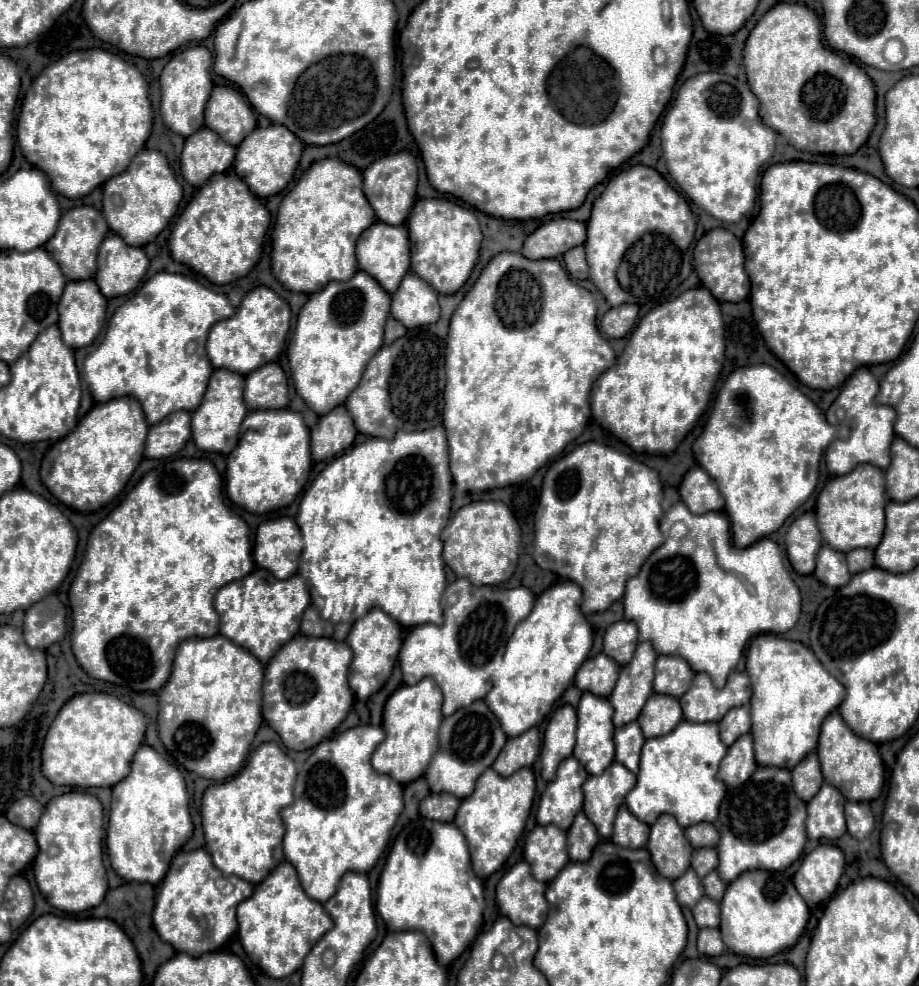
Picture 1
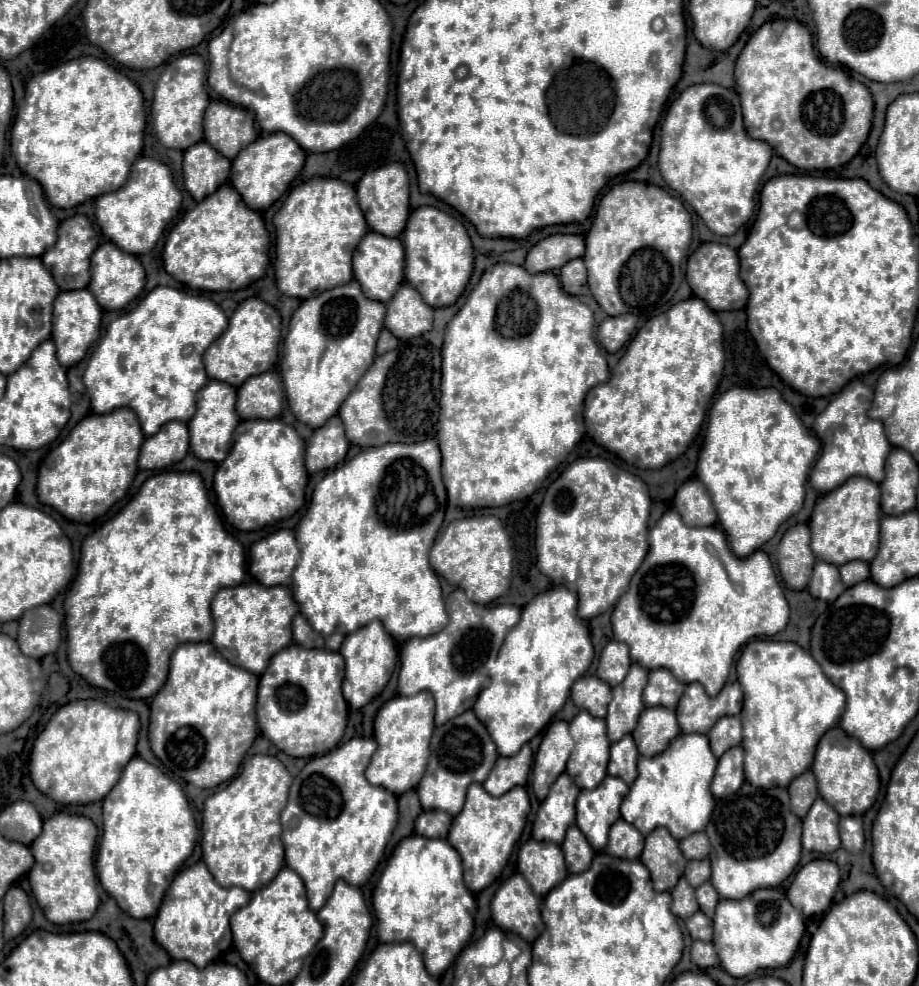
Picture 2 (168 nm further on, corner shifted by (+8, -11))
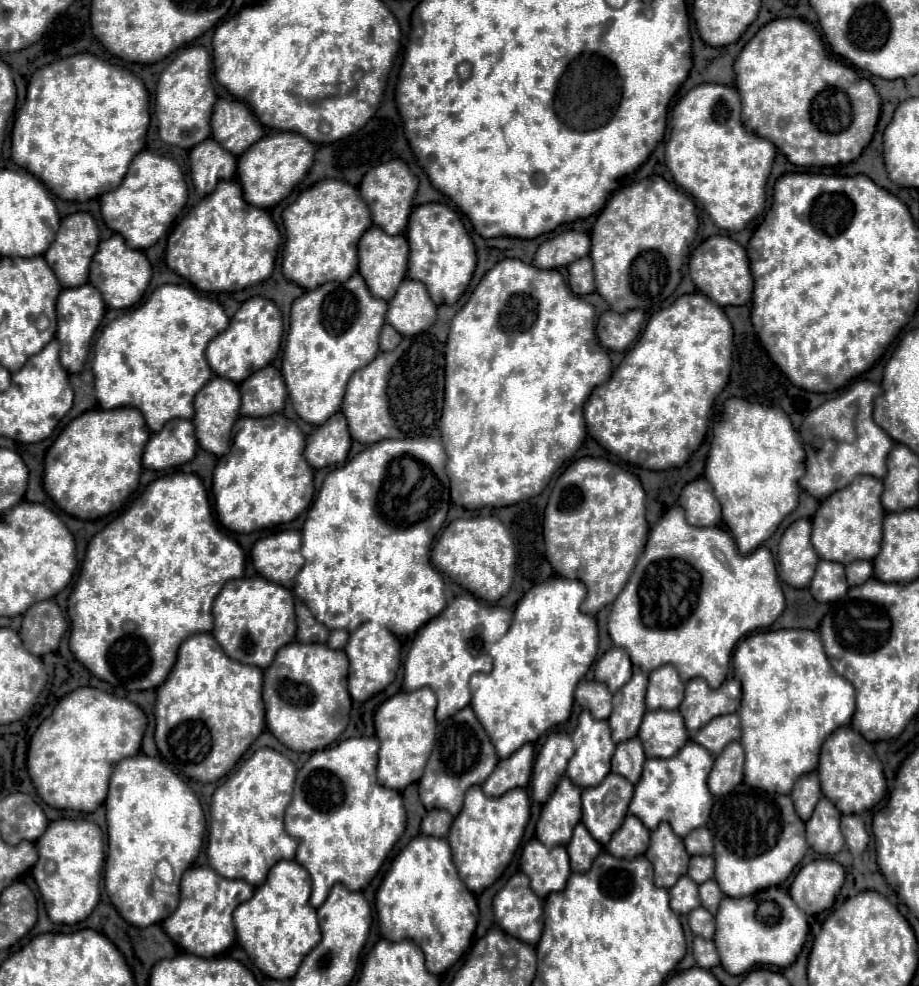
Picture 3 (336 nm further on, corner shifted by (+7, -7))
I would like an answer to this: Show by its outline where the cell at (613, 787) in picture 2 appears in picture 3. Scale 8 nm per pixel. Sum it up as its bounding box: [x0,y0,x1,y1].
[583,773,634,845]

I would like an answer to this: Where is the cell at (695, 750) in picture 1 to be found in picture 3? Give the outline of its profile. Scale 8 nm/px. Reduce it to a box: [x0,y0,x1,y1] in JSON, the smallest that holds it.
[629,741,713,837]

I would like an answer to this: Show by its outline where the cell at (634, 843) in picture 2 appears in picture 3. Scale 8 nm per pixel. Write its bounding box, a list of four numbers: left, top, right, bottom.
[607,815,649,859]

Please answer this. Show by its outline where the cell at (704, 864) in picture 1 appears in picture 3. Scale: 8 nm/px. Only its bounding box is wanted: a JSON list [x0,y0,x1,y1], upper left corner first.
[689,855,715,883]

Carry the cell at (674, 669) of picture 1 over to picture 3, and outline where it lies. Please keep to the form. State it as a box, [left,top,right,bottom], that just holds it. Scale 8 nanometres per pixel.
[645,665,685,709]

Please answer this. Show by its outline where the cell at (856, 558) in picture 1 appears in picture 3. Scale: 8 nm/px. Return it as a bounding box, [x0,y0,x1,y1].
[845,561,873,587]

